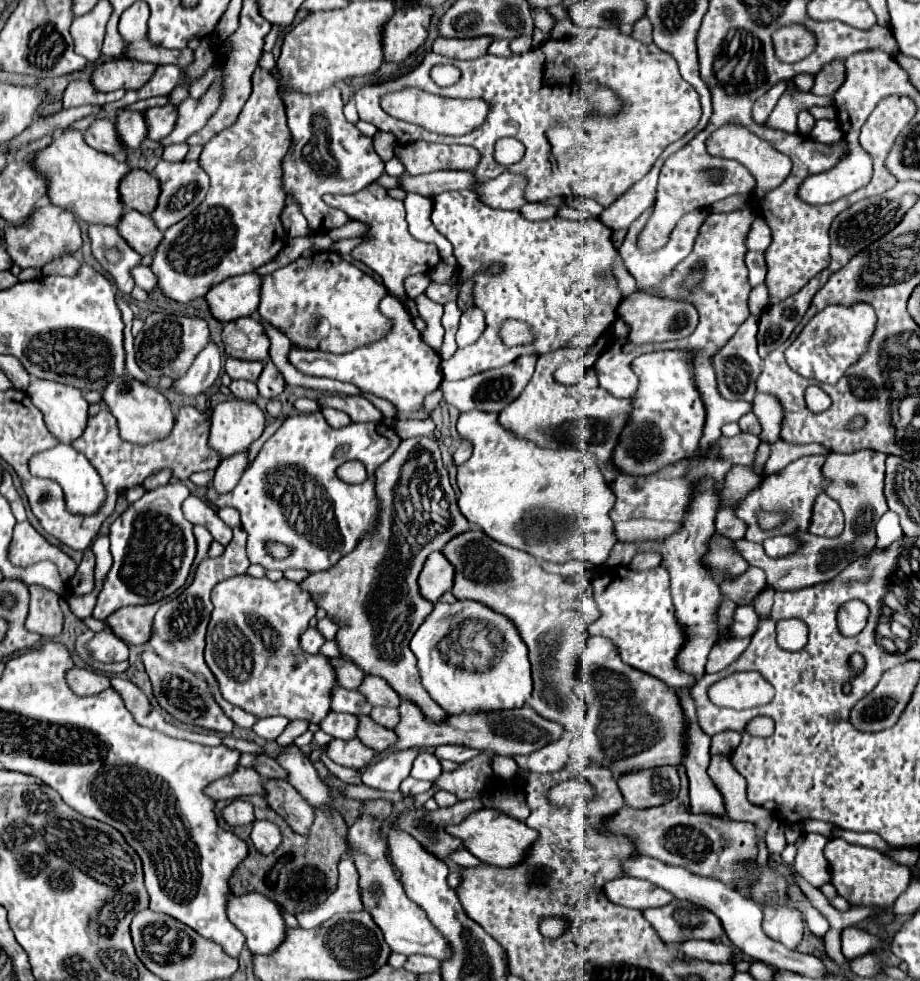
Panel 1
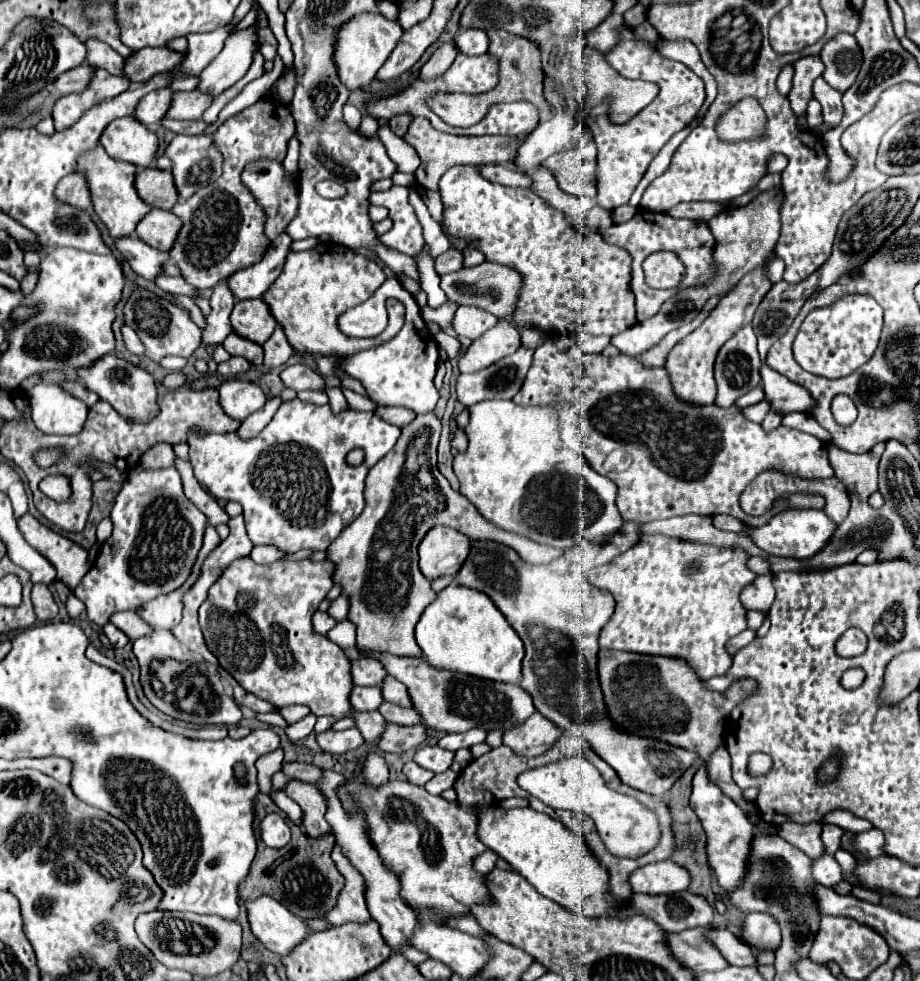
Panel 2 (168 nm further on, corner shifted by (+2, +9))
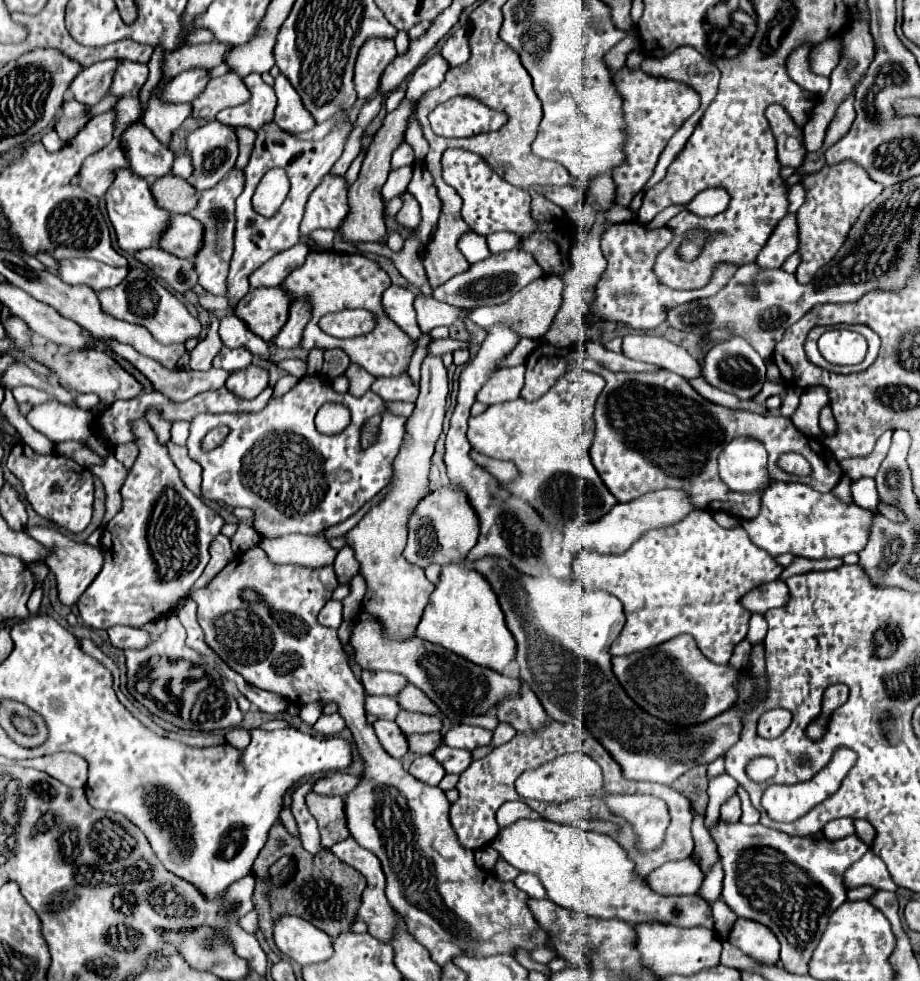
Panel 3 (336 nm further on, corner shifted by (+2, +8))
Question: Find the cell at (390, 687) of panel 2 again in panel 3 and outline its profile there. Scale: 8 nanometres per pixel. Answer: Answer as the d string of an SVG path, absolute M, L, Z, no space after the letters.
M412 684L408 688L404 688L404 692L400 692L400 696L396 696L398 704L404 708L404 710L410 710L410 712L422 712L422 714L436 714L440 716L440 710L430 702L430 698L414 688Z

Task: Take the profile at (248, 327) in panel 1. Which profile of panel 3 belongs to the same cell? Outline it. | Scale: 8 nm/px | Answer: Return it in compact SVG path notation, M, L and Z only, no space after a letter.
M280 286L256 288L238 302L234 314L244 320L244 324L256 336L262 336L262 340L270 342L288 320L288 308L290 300Z

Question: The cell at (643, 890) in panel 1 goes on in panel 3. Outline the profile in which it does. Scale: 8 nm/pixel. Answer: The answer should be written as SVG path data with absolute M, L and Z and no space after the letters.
M692 858L662 864L660 868L652 870L646 878L648 886L654 892L676 894L676 896L696 894L702 886L702 880L704 880L704 872Z

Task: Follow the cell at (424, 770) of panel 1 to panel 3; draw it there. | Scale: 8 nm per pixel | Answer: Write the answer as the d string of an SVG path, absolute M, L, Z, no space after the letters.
M442 744L440 748L436 748L436 752L432 754L440 766L448 772L448 774L460 774L468 768L468 764L472 762L472 756L468 750L458 750L458 748L450 748L446 744Z

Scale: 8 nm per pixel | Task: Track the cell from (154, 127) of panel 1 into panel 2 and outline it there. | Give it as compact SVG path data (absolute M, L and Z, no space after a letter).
M198 89L194 91L178 91L174 95L172 107L168 111L168 119L200 119L202 113L212 105L214 97L208 93L202 93Z

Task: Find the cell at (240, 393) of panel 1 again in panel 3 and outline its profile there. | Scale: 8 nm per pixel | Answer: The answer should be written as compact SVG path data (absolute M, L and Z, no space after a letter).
M222 348L218 352L218 356L214 358L214 366L222 368L222 370L228 370L228 372L244 370L244 368L250 366L250 362L252 362L252 354L244 348L236 348L236 350Z

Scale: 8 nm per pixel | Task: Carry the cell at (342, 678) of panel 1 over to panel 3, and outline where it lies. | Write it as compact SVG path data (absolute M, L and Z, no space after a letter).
M364 670L362 672L362 686L366 688L366 694L386 694L394 696L406 686L406 678L400 674L392 672L372 672Z

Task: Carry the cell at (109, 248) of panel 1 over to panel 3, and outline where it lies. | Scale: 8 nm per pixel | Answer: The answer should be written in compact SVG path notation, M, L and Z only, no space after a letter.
M152 246L152 248L138 250L134 252L134 258L180 294L192 290L192 286L198 284L198 276L192 268L192 262L184 258L176 258L162 248Z

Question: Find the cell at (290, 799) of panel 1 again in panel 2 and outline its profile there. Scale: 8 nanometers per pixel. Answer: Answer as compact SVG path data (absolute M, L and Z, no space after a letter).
M292 781L288 783L288 795L304 811L304 831L310 837L322 837L332 833L332 827L326 821L326 797L316 785Z

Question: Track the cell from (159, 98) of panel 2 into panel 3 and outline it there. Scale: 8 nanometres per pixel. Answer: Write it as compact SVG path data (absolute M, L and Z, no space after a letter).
M186 70L186 72L170 78L170 80L164 80L164 88L160 88L160 100L170 102L170 104L172 102L174 104L176 102L192 102L204 90L206 82L208 82L208 70Z

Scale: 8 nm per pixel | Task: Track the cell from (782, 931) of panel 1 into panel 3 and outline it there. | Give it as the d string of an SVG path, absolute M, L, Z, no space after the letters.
M738 918L730 930L728 940L740 948L744 954L752 956L754 960L760 960L764 964L776 964L778 954L780 954L780 942L776 936L770 932L768 926L748 920L748 918Z

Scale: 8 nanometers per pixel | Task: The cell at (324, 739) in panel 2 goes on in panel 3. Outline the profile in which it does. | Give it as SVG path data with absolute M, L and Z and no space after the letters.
M338 714L320 716L318 722L314 724L314 730L316 730L320 736L338 736L344 728L346 728L346 724L344 724L344 720L342 720Z

